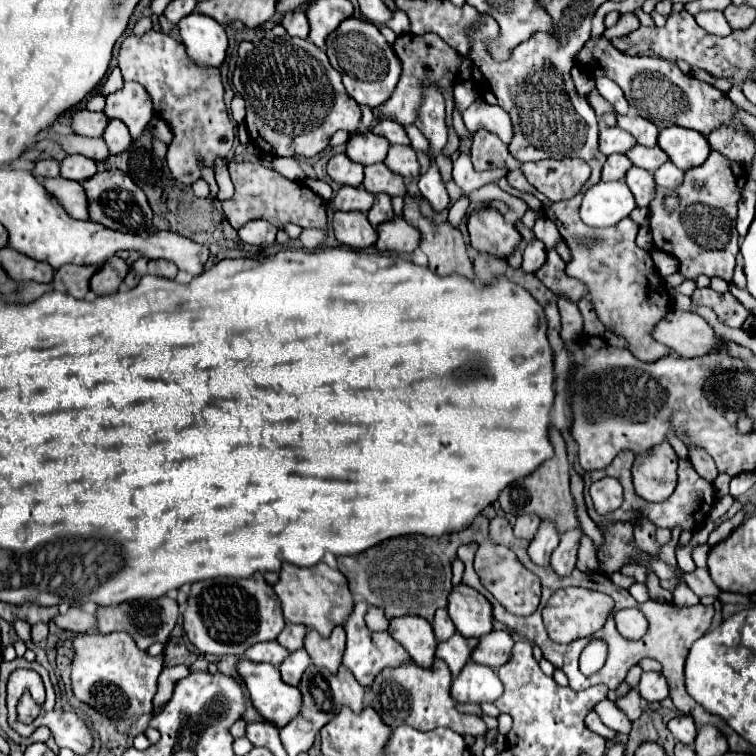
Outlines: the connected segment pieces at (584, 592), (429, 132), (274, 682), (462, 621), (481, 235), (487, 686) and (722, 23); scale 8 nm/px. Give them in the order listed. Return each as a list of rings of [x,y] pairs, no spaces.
[[[568,587],[557,590],[549,598],[547,606],[543,608],[543,622],[545,622],[545,628],[553,642],[573,642],[577,638],[591,636],[599,628],[603,628],[607,616],[613,612],[613,608],[615,608],[615,602],[607,594],[587,588]]]
[[[425,88],[425,98],[419,108],[419,116],[415,126],[429,140],[429,154],[437,164],[443,182],[451,180],[451,158],[441,154],[443,144],[447,142],[447,126],[445,126],[445,102],[437,88]]]
[[[241,660],[237,672],[245,680],[249,698],[257,712],[277,728],[283,728],[301,712],[301,692],[295,686],[287,686],[275,666],[253,664]]]
[[[465,584],[453,588],[447,610],[457,632],[465,638],[481,638],[493,630],[491,602]]]
[[[483,208],[467,218],[471,246],[477,252],[491,254],[495,258],[507,258],[521,246],[521,234],[517,228],[493,210]]]
[[[467,662],[463,672],[451,684],[451,696],[455,702],[495,702],[503,694],[503,684],[493,668],[477,662]]]
[[[705,10],[705,12],[695,14],[695,22],[697,22],[703,30],[707,30],[709,34],[727,36],[727,34],[731,32],[731,28],[729,28],[727,20],[725,20],[725,18],[723,18],[723,14],[721,14],[721,12],[717,12],[717,10]]]

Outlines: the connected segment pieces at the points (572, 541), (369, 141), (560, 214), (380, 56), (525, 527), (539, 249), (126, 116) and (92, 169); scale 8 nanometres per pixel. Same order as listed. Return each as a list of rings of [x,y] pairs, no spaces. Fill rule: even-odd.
[[[581,526],[575,528],[575,530],[567,530],[567,532],[561,536],[559,546],[557,546],[555,552],[551,554],[551,568],[553,568],[557,574],[567,576],[567,574],[571,574],[571,570],[575,568],[581,536],[583,536]]]
[[[373,132],[365,134],[353,134],[347,142],[347,156],[353,162],[359,162],[363,166],[383,162],[389,150],[389,142],[385,138],[379,138]]]
[[[509,172],[507,180],[519,192],[529,192],[543,202],[545,216],[555,222],[573,254],[573,260],[567,264],[567,274],[585,284],[599,320],[611,332],[623,336],[627,340],[629,352],[643,362],[653,362],[669,354],[663,344],[651,338],[649,330],[671,308],[671,296],[663,288],[663,282],[659,282],[659,274],[647,260],[647,252],[635,244],[639,226],[633,220],[621,220],[621,224],[615,224],[613,228],[589,228],[579,218],[579,198],[567,202],[551,202],[543,194],[533,190],[521,172]],[[579,238],[587,238],[585,248],[579,244]]]
[[[347,18],[347,22],[341,22],[331,38],[327,38],[327,56],[331,66],[341,72],[347,94],[357,104],[375,108],[393,94],[401,74],[401,62],[375,24],[359,18]]]
[[[525,514],[525,516],[517,516],[517,522],[515,522],[515,534],[521,536],[521,538],[527,538],[531,540],[537,532],[541,524],[541,518],[535,516],[535,514]]]
[[[537,238],[531,240],[525,250],[523,250],[523,270],[525,272],[535,272],[539,270],[543,264],[545,264],[545,258],[547,258],[547,250],[545,250],[545,244],[539,242]]]
[[[125,82],[123,90],[117,90],[107,96],[105,114],[109,118],[119,118],[131,132],[135,140],[139,140],[155,116],[151,96],[137,82]]]
[[[67,156],[61,162],[61,176],[67,180],[89,180],[97,172],[97,164],[83,156]]]

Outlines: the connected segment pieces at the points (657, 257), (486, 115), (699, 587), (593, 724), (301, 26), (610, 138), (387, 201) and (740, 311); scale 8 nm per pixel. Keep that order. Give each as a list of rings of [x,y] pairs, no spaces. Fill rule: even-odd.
[[[651,250],[651,258],[655,262],[655,268],[659,270],[661,276],[669,276],[673,272],[677,272],[677,262],[675,258],[671,258],[669,254],[663,254],[659,250]]]
[[[485,100],[473,102],[463,112],[463,120],[465,120],[465,126],[471,132],[477,132],[477,130],[485,128],[485,130],[497,134],[505,144],[511,142],[511,134],[513,134],[511,118],[509,118],[509,114],[501,106],[487,104]]]
[[[697,568],[695,572],[691,572],[691,574],[683,574],[681,576],[685,582],[687,582],[687,586],[697,594],[697,596],[717,596],[719,592],[715,590],[715,586],[711,584],[711,576],[707,574],[707,568]]]
[[[589,712],[589,716],[585,718],[585,724],[587,724],[587,728],[589,728],[591,732],[601,734],[601,736],[603,736],[603,738],[607,738],[607,740],[613,740],[613,738],[615,738],[615,730],[607,728],[607,726],[599,720],[599,716],[597,716],[595,712]]]
[[[303,10],[287,12],[287,14],[283,16],[281,24],[283,24],[285,30],[289,32],[289,36],[297,36],[297,38],[307,38],[307,36],[309,36],[309,22],[307,22]]]
[[[603,126],[599,132],[599,150],[605,156],[627,154],[627,150],[631,150],[635,144],[637,144],[635,138],[631,134],[627,134],[625,130],[621,130],[619,126],[613,126],[613,128]]]
[[[379,194],[367,216],[369,216],[369,222],[373,226],[379,226],[381,222],[387,222],[387,220],[395,218],[395,212],[391,208],[391,196],[389,194]]]
[[[711,288],[695,290],[691,296],[691,302],[695,306],[709,306],[719,316],[719,320],[731,328],[741,328],[749,316],[749,310],[729,292],[719,294]]]

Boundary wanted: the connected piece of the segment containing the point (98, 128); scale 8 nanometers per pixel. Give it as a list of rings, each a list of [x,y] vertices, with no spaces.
[[[77,110],[71,114],[73,122],[71,122],[71,128],[75,130],[75,134],[81,134],[81,136],[93,136],[93,138],[99,138],[103,136],[107,124],[109,124],[109,118],[103,114],[103,112],[89,112],[89,110]]]

